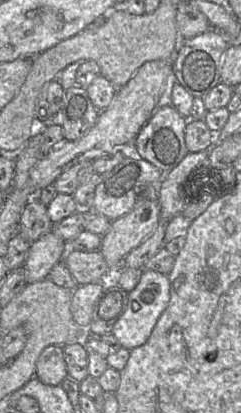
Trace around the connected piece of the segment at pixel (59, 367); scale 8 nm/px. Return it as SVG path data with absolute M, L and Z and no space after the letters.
M51 345L43 350L36 363L35 376L46 385L61 385L68 377L63 346Z

